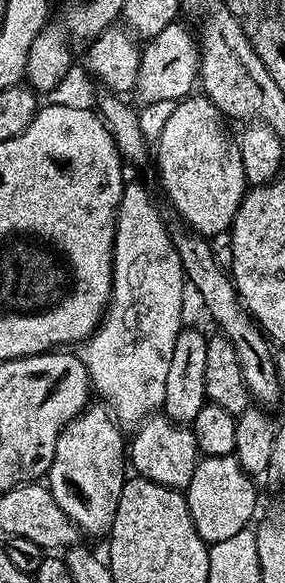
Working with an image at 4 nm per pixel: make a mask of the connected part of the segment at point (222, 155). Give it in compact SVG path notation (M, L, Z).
M190 95L182 97L172 106L169 118L161 125L161 134L155 145L155 161L157 157L157 177L165 188L165 197L173 204L180 220L188 225L194 233L201 234L206 239L213 239L216 233L221 233L232 226L235 215L241 206L241 200L247 192L247 182L243 171L243 155L240 144L225 130L226 122L208 97Z

